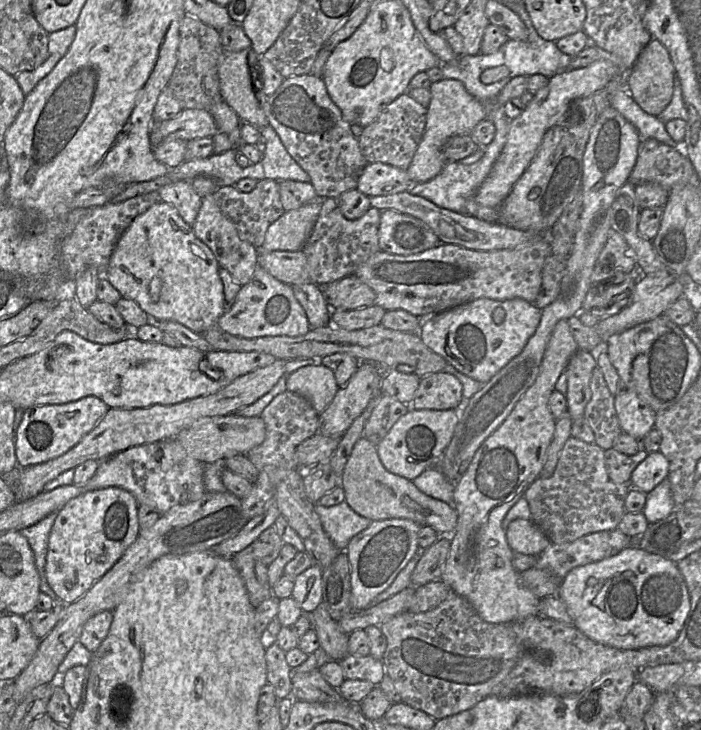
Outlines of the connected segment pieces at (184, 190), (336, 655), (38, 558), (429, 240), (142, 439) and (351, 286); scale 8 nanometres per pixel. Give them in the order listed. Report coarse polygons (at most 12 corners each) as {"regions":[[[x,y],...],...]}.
{"regions":[[[189,180],[160,186],[162,201],[172,204],[191,227],[201,198]],[[322,602],[312,612],[323,655],[340,661],[348,653],[343,633]],[[59,511],[23,528],[40,578],[45,578],[49,535]],[[381,211],[381,252],[418,254],[441,243],[423,221]],[[286,361],[173,405],[110,408],[65,454],[20,468],[17,502],[87,460],[174,438],[267,394]],[[354,275],[322,288],[332,310],[374,305],[376,295]]]}

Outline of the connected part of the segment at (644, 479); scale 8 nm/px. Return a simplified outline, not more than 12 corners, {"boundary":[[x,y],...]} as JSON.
{"boundary":[[648,453],[630,487],[648,494],[668,477],[667,458]]}

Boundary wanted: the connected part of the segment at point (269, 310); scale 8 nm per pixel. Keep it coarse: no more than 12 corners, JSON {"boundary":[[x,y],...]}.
{"boundary":[[258,264],[216,326],[246,339],[311,329],[292,287]]}

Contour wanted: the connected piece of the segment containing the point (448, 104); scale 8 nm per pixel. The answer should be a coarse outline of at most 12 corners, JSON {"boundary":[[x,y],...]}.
{"boundary":[[459,80],[432,83],[425,130],[406,169],[413,184],[437,176],[454,135],[487,106]]}

